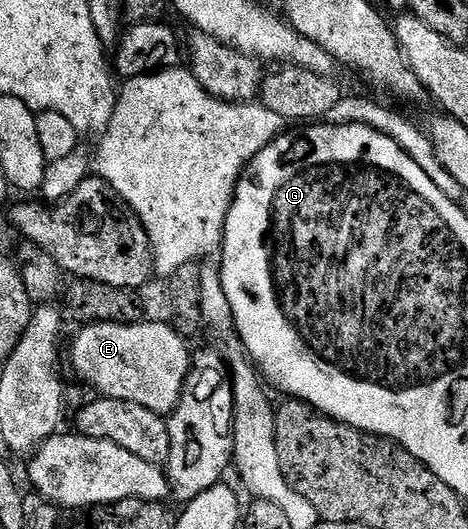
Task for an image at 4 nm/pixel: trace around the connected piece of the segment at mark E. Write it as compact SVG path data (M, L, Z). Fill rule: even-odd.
M145 318L139 324L119 324L118 322L102 322L86 324L81 332L72 340L72 364L76 372L92 388L97 388L101 397L122 402L138 402L138 406L146 406L146 410L154 410L154 414L167 417L176 409L184 386L188 383L188 371L192 369L193 353L188 352L189 341L179 336L171 323L159 324L156 320Z

